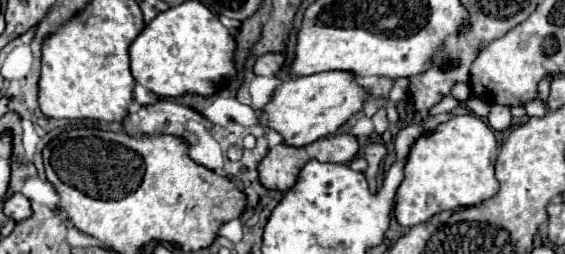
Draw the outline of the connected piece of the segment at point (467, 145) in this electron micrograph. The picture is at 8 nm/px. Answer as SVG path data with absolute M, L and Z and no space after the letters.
M457 115L421 135L407 157L405 179L395 195L395 217L401 227L425 223L435 213L455 207L479 205L497 193L493 165L497 159L497 139L493 129L477 115Z

